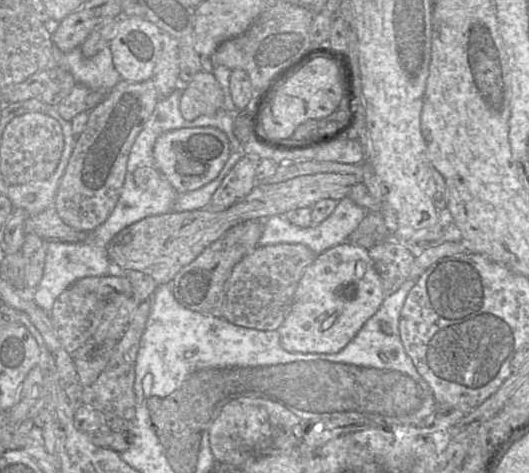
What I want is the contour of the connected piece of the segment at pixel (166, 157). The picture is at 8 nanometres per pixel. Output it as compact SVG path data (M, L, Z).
M214 127L171 130L161 134L153 146L156 168L178 194L197 190L220 174L230 156L230 143L225 133Z

